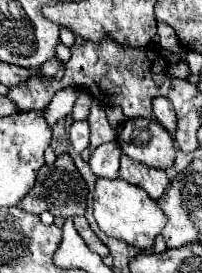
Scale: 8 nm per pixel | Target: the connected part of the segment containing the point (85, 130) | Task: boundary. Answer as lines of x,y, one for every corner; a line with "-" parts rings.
86,119
84,121
76,121
70,127
70,143
78,153
82,153
90,145
90,125
88,125

